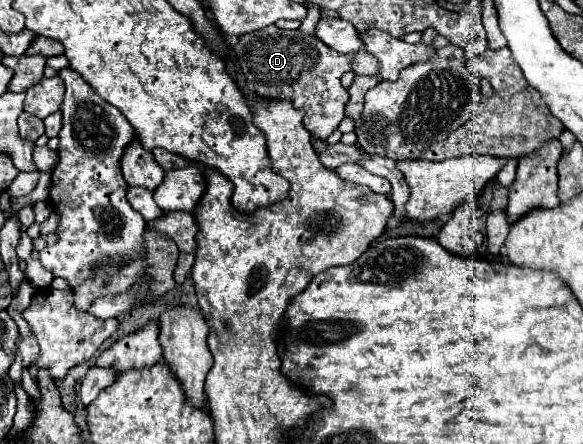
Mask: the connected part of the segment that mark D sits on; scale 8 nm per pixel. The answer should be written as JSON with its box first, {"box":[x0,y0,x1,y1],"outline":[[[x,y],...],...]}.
{"box":[233,26,349,140],"outline":[[[267,26],[251,34],[243,34],[233,46],[237,62],[249,86],[261,98],[289,98],[297,110],[305,112],[305,128],[325,140],[343,120],[343,108],[349,96],[339,78],[349,72],[349,60],[325,46],[317,36],[299,34],[299,30],[279,30]]]}

